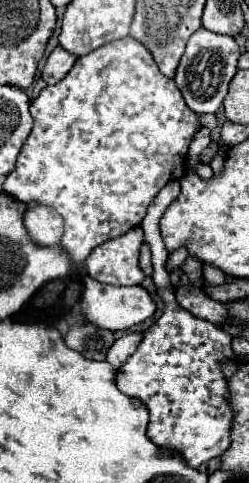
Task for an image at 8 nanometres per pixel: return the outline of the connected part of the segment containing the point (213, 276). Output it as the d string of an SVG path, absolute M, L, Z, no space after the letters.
M204 265L204 281L208 283L208 285L212 285L212 283L226 283L226 275L220 271L220 269L216 269L216 267L212 267L212 265Z

